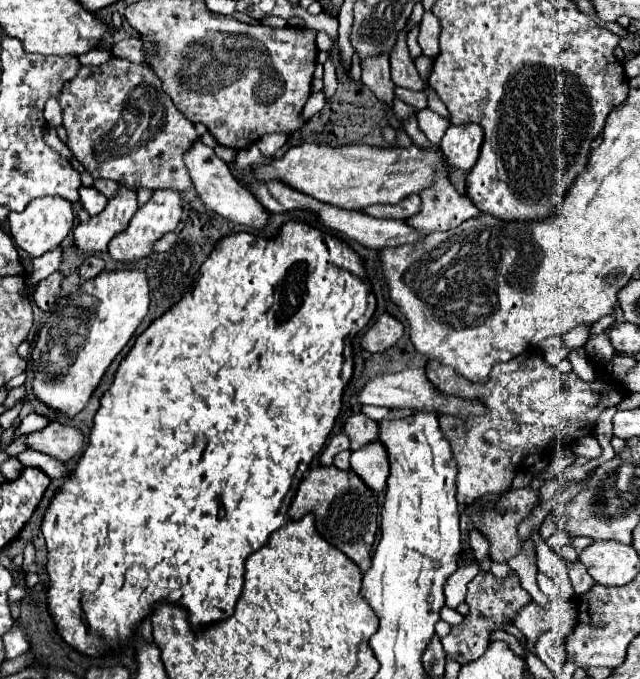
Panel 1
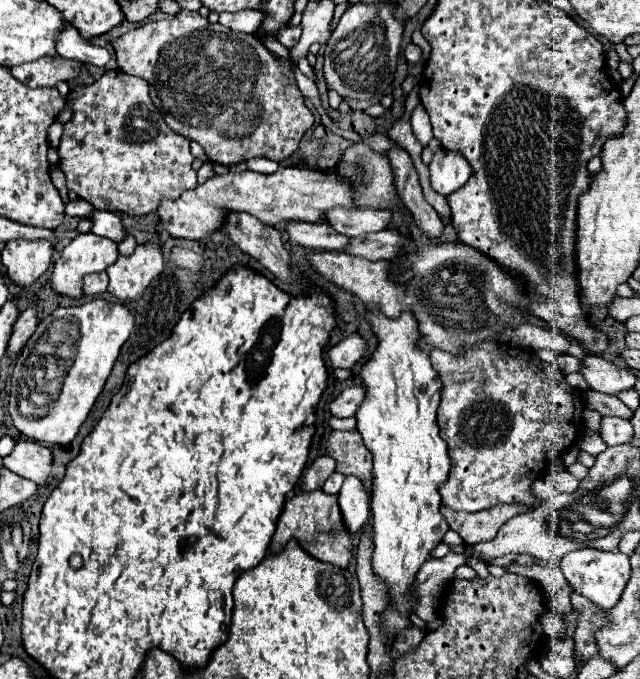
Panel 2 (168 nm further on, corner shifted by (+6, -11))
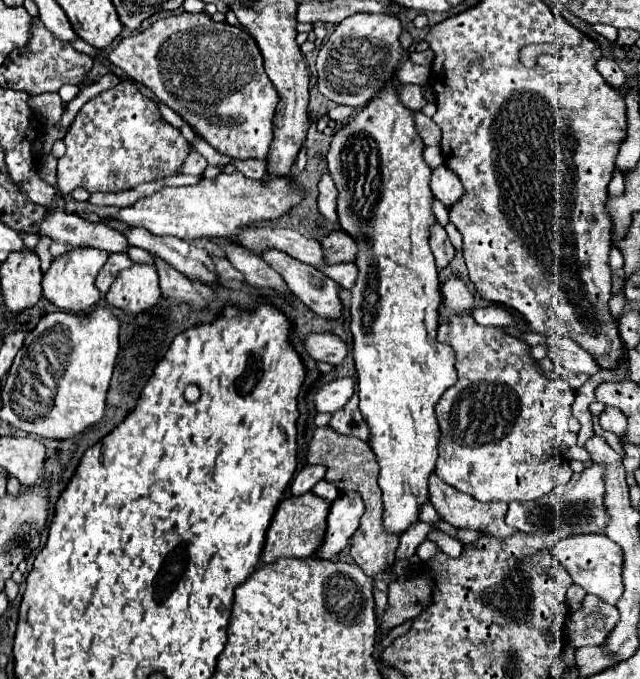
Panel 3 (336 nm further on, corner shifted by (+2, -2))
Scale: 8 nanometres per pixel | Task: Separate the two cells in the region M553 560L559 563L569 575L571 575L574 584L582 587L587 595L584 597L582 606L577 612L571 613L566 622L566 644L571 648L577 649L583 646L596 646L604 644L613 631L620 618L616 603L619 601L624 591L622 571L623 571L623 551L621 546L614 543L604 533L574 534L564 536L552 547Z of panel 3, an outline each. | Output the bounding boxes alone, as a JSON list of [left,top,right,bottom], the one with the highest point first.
[[552,533,624,605],[566,594,620,649]]

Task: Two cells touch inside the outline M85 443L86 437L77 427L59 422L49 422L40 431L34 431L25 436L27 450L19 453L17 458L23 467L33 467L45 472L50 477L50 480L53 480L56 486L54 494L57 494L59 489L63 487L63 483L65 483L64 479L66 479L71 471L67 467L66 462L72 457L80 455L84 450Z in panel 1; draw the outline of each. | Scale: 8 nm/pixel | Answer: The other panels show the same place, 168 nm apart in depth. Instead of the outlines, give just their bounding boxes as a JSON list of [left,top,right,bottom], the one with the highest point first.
[[25,422,86,464],[17,449,71,494]]

